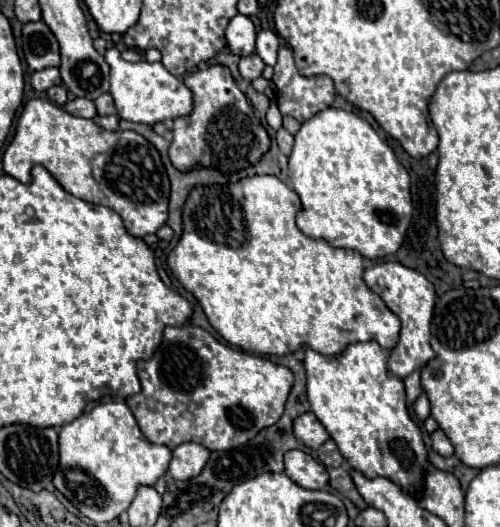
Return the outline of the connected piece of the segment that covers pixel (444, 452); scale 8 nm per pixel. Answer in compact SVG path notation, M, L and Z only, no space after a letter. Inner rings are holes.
M436 430L430 438L432 438L432 448L434 448L440 456L452 456L452 454L454 454L452 442L446 438L446 434L444 434L442 430Z

